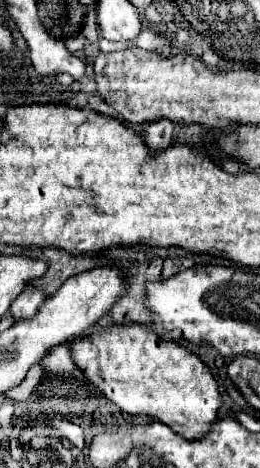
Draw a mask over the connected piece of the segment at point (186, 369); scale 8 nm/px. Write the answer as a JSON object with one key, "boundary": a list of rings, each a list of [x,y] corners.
{"boundary":[[[110,325],[110,329],[72,341],[68,347],[76,365],[120,411],[158,419],[184,439],[202,439],[216,423],[222,397],[210,369],[182,345],[160,341],[150,327]]]}

